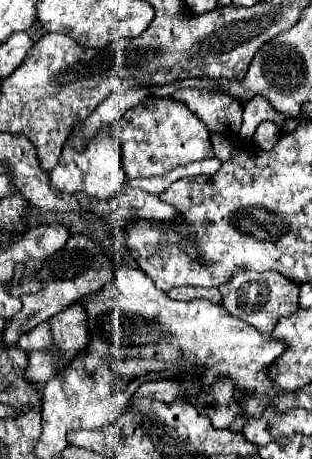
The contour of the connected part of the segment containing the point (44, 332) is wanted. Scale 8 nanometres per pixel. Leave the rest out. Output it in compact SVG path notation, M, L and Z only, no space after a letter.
M45 321L43 327L35 327L35 329L27 331L23 337L19 337L17 345L27 353L31 353L31 349L47 349L47 345L51 345L51 325L49 325L49 321Z

